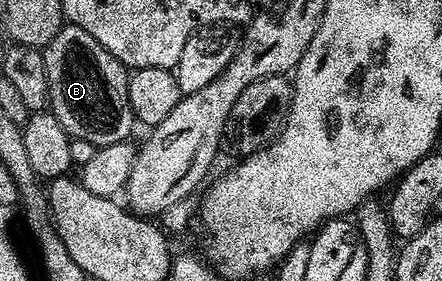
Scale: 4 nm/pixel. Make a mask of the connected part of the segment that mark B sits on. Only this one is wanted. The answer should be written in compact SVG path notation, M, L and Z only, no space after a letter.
M65 25L60 28L60 32L54 37L54 41L50 41L48 46L43 48L44 60L46 61L46 77L48 78L48 101L50 110L53 115L58 117L58 121L66 128L69 136L73 139L81 139L82 141L90 141L94 146L105 147L106 145L114 145L115 143L125 142L129 138L132 127L134 128L134 120L132 118L132 110L130 109L130 93L128 92L128 76L129 68L119 63L102 45L98 45L98 41L94 41L94 37L90 37L90 33L86 33L86 29Z

